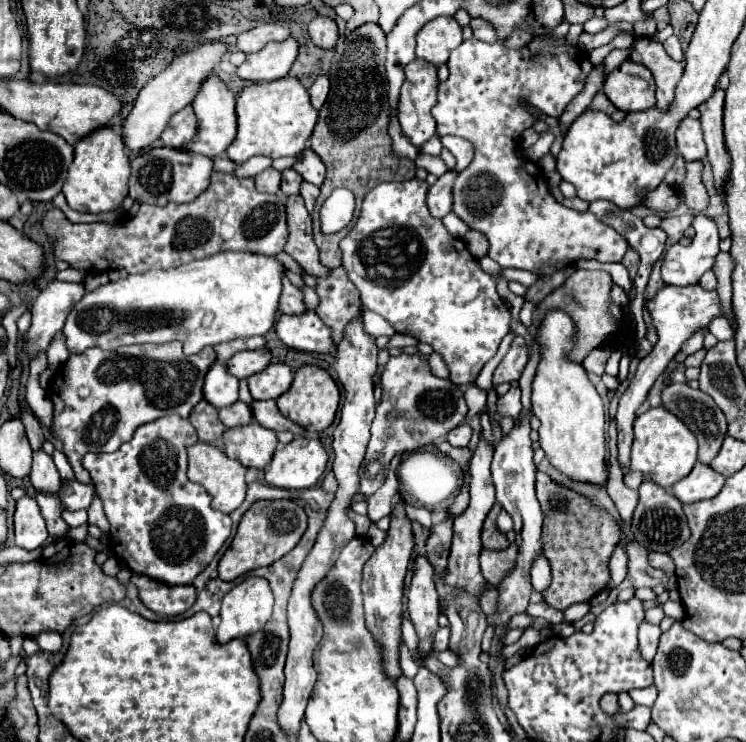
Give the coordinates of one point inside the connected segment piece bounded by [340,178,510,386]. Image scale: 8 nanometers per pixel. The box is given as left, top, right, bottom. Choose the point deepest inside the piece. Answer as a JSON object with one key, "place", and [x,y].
{"place":[407,268]}

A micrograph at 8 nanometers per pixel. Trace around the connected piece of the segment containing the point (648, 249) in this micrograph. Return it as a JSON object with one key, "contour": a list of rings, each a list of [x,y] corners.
{"contour":[[[598,200],[598,202],[592,202],[590,204],[590,208],[588,208],[600,222],[604,222],[604,224],[608,224],[608,226],[612,226],[618,234],[622,234],[626,240],[628,240],[628,244],[632,246],[632,248],[636,248],[638,250],[638,254],[640,254],[640,258],[642,258],[642,266],[640,266],[640,270],[638,270],[638,276],[634,278],[634,286],[636,286],[636,298],[630,302],[630,322],[632,322],[632,326],[634,326],[634,336],[636,336],[636,340],[642,340],[642,338],[646,338],[646,326],[644,326],[644,320],[642,320],[642,304],[644,304],[644,286],[648,284],[648,278],[650,278],[650,270],[652,270],[652,264],[662,256],[662,252],[664,252],[664,248],[666,248],[666,232],[662,230],[662,228],[648,228],[644,222],[642,222],[642,218],[638,218],[638,216],[634,216],[630,210],[620,210],[618,206],[612,206],[612,202],[604,202],[604,200]]]}

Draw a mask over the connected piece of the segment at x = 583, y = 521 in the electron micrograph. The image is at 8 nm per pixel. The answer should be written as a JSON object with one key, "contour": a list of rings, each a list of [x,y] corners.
{"contour":[[[544,472],[536,476],[536,496],[544,512],[544,556],[552,566],[552,584],[542,592],[544,600],[558,610],[566,610],[578,602],[590,602],[598,592],[608,588],[608,560],[620,542],[620,526],[606,510],[594,506],[586,496],[554,482]]]}

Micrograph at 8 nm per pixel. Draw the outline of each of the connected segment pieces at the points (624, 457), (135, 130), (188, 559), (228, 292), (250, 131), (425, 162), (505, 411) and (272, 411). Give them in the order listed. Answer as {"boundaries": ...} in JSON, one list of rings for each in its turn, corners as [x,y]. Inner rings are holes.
{"boundaries":[[[[666,286],[664,290],[658,292],[658,296],[654,300],[648,300],[646,306],[650,310],[652,322],[654,322],[656,332],[658,332],[658,344],[654,346],[654,350],[646,358],[642,358],[642,362],[638,364],[634,380],[630,382],[628,390],[622,394],[622,398],[618,402],[618,412],[616,412],[616,420],[618,420],[618,462],[620,462],[622,470],[630,470],[630,446],[632,446],[632,440],[634,440],[632,426],[634,426],[634,420],[636,420],[636,410],[646,400],[648,390],[652,388],[656,378],[668,368],[668,364],[674,360],[682,342],[686,342],[686,338],[692,336],[692,330],[706,328],[712,318],[724,316],[722,310],[720,310],[718,294],[716,292],[704,292],[700,286],[686,286],[686,288]]],[[[220,42],[198,46],[196,50],[178,56],[164,72],[154,76],[140,90],[130,114],[126,116],[126,120],[122,124],[122,134],[126,138],[124,144],[130,152],[150,150],[156,144],[156,140],[160,140],[160,134],[162,134],[164,126],[168,124],[168,120],[172,118],[172,114],[176,114],[178,110],[182,110],[184,106],[188,106],[194,100],[202,80],[214,72],[214,66],[222,60],[224,52],[226,52],[226,46]]],[[[162,416],[136,428],[134,438],[116,452],[88,452],[82,458],[82,466],[92,476],[96,492],[104,502],[104,514],[110,522],[108,548],[112,554],[136,574],[146,574],[168,586],[192,584],[192,580],[212,562],[232,532],[230,516],[214,510],[210,506],[210,494],[200,484],[192,484],[186,476],[186,448],[196,442],[198,436],[190,420],[180,416]]],[[[228,252],[228,254],[216,254],[212,258],[204,258],[204,260],[196,260],[188,266],[178,266],[172,270],[150,270],[150,272],[142,272],[142,274],[130,274],[118,282],[108,282],[104,286],[98,286],[92,292],[86,292],[84,298],[72,308],[70,316],[66,318],[66,324],[62,328],[62,334],[66,334],[66,348],[70,354],[82,354],[86,348],[98,346],[104,350],[116,350],[120,346],[128,346],[128,344],[166,344],[166,342],[182,342],[184,344],[184,352],[186,354],[196,354],[206,346],[214,346],[220,342],[230,342],[236,338],[250,338],[250,336],[264,336],[276,322],[276,312],[278,312],[278,300],[280,300],[280,290],[282,290],[282,274],[284,274],[284,266],[274,258],[274,256],[260,256],[260,254],[240,254],[240,252]]],[[[280,78],[272,82],[256,82],[246,86],[236,98],[238,134],[234,142],[226,148],[226,156],[234,164],[242,164],[252,156],[298,156],[316,126],[318,112],[312,108],[306,88],[296,78]]],[[[424,152],[418,154],[418,158],[414,160],[414,164],[416,164],[416,168],[424,168],[426,172],[436,174],[436,176],[442,176],[448,170],[446,164],[438,156],[430,156],[430,154],[424,154]]],[[[510,388],[504,396],[498,396],[496,400],[496,414],[494,414],[494,424],[498,426],[502,418],[510,416],[510,418],[516,418],[522,410],[522,404],[520,404],[520,388]]],[[[264,400],[264,402],[252,402],[252,418],[262,424],[264,428],[282,432],[282,430],[290,430],[292,434],[304,434],[304,430],[300,426],[296,426],[294,422],[290,422],[288,418],[284,418],[280,414],[280,410],[276,408],[276,400]]]]}

